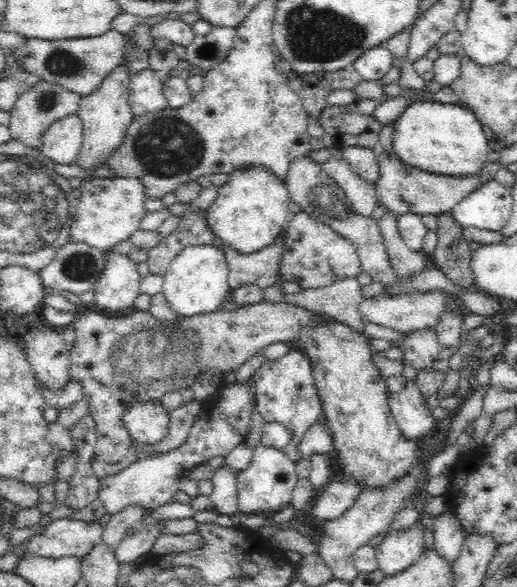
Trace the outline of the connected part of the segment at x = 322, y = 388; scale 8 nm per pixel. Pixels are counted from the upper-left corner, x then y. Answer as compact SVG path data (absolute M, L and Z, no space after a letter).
M262 300L237 307L236 310L217 310L188 318L179 317L174 322L159 322L147 310L137 310L126 316L104 316L99 311L86 311L71 324L76 333L74 344L70 346L70 377L82 384L82 393L89 400L89 415L95 420L97 445L95 459L105 463L119 463L131 449L131 439L121 419L120 405L133 401L159 400L165 392L179 387L192 387L201 374L229 374L237 370L259 349L271 343L288 342L299 349L313 370L315 385L321 398L322 418L332 432L334 449L340 460L335 467L337 477L354 480L368 487L381 488L395 484L421 459L422 454L416 440L403 438L398 423L389 407L386 379L374 364L374 351L365 334L324 314L311 314L302 307L285 302L273 303Z

